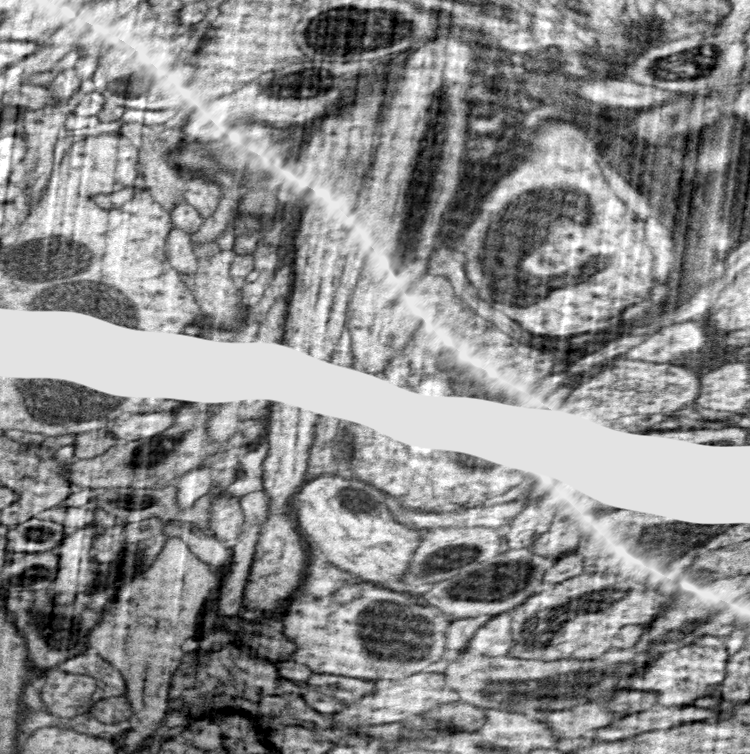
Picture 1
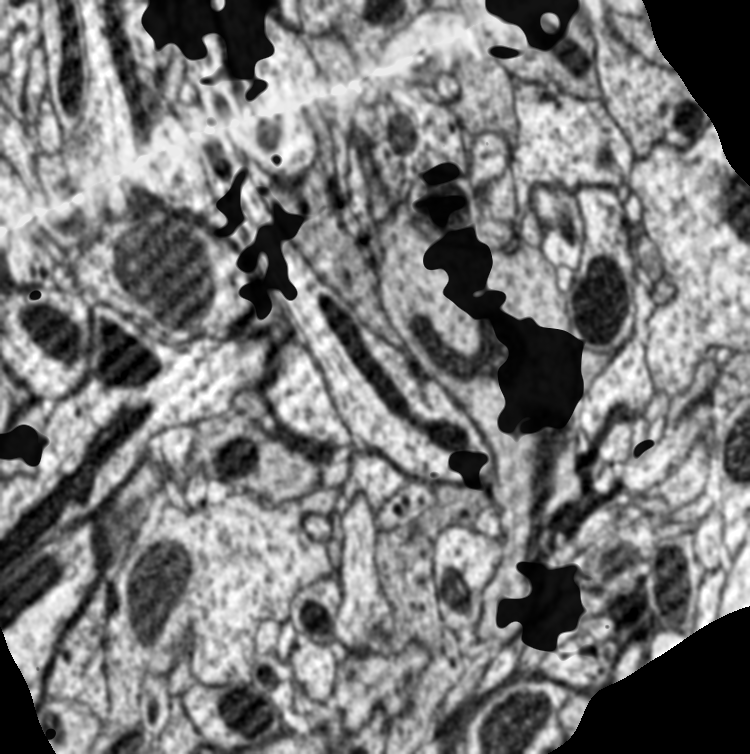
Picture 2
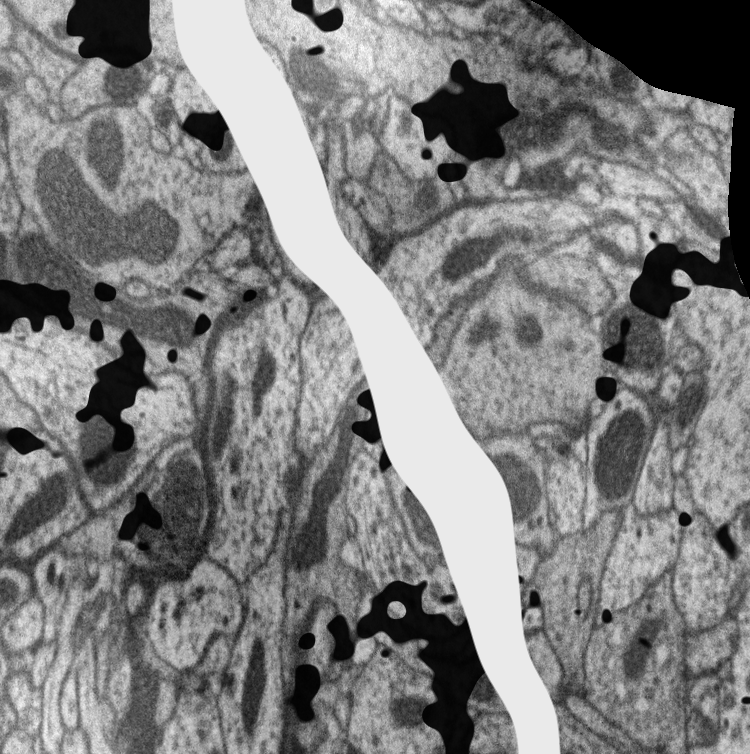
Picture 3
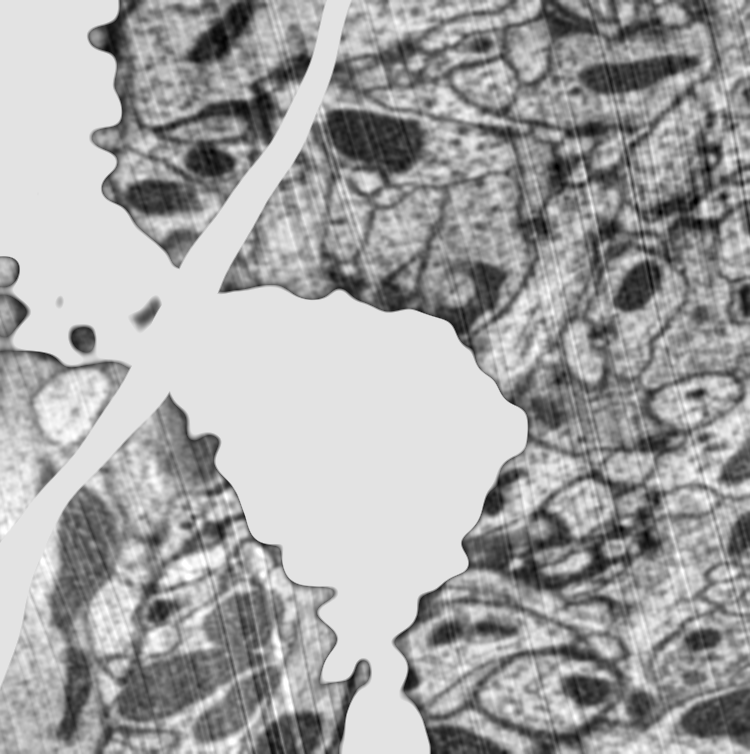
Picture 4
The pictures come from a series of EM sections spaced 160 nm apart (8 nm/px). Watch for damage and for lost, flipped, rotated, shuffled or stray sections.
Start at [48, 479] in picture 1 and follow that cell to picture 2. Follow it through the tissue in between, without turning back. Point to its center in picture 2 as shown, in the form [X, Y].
[364, 606]

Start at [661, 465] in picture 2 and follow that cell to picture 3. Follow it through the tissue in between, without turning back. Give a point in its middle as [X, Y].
[622, 180]

